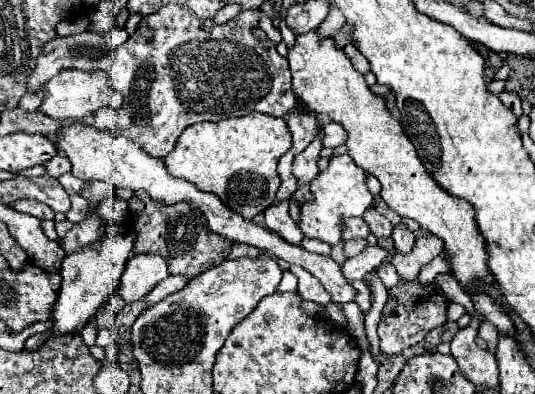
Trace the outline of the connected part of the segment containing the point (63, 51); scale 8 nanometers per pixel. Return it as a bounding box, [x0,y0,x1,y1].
[27,22,129,92]

